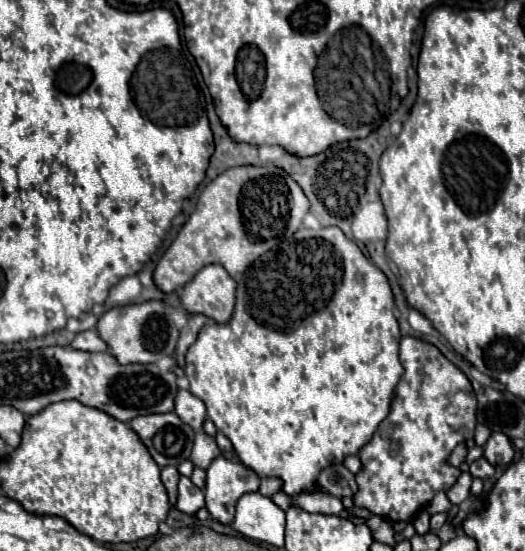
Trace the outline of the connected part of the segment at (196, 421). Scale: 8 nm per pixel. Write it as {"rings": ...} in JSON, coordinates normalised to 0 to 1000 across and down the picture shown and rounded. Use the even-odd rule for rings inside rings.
{"rings":[[[343,706],[335,713],[331,731],[335,731],[335,753],[343,753],[350,768],[358,768],[373,782],[385,779],[385,768],[392,760],[392,739],[377,721],[370,721],[362,710]]]}

